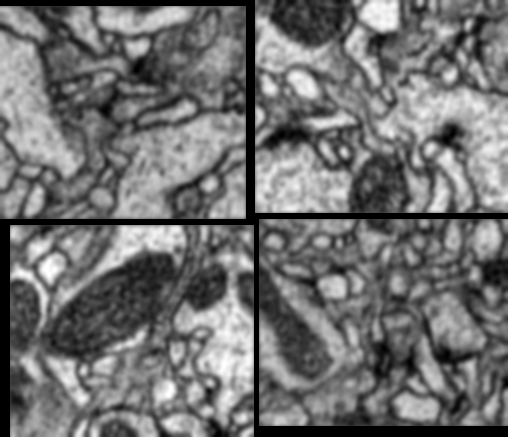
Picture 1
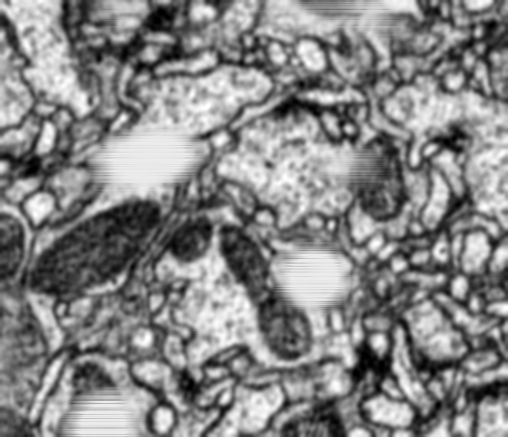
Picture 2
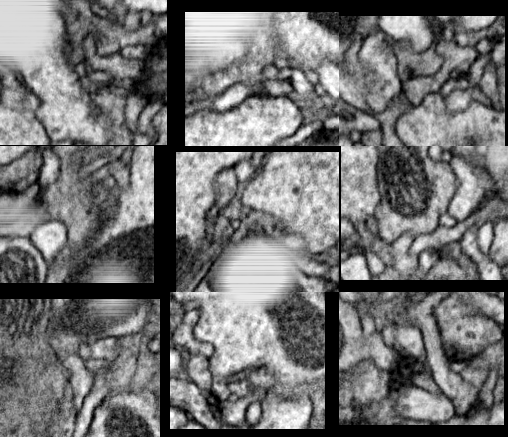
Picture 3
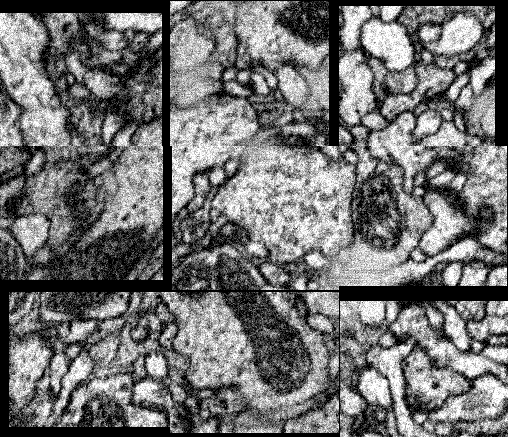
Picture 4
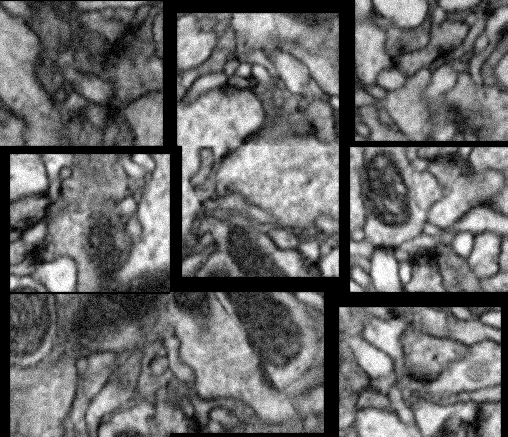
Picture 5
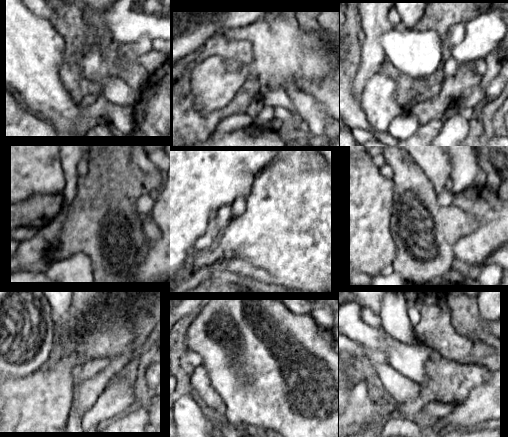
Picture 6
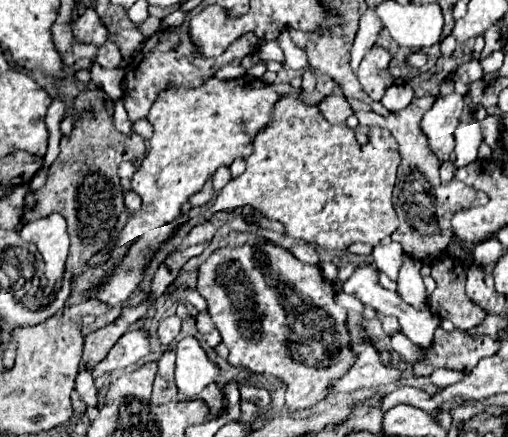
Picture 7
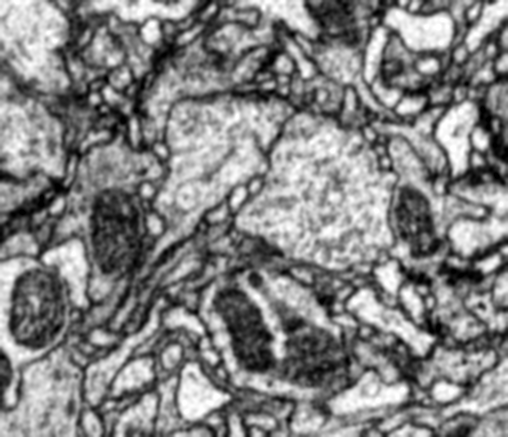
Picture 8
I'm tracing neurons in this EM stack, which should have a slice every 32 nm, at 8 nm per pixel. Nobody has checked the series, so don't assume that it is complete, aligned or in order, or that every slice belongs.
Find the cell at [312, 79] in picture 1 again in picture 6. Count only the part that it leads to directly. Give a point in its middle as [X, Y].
[305, 105]

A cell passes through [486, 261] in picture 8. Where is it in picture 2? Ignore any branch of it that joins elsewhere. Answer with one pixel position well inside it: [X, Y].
[456, 244]

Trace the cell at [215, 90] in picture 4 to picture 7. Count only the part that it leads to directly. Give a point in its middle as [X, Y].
[231, 72]

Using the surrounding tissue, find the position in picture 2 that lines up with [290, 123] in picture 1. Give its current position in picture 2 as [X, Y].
[297, 95]

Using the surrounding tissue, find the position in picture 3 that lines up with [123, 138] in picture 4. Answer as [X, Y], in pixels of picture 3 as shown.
[145, 119]

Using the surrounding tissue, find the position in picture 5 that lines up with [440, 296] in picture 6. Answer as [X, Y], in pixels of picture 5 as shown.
[430, 256]

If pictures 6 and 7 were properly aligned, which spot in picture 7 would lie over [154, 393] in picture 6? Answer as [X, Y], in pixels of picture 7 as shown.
[166, 347]

